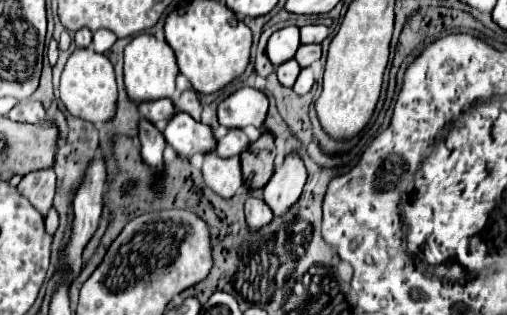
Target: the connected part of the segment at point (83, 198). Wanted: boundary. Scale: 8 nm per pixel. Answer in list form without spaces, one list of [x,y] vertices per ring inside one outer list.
[[[94,157],[88,163],[86,177],[78,189],[74,199],[74,231],[70,237],[70,245],[66,249],[66,261],[72,265],[72,279],[78,277],[82,265],[82,249],[98,227],[98,219],[102,213],[102,193],[106,185],[106,159]]]

